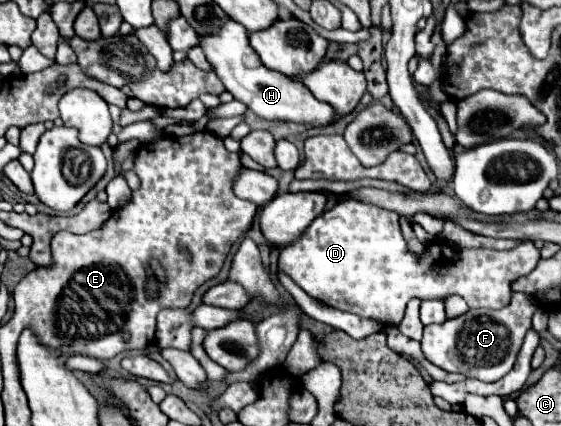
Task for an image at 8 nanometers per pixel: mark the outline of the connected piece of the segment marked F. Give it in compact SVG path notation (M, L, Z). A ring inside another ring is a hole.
M513 293L509 305L499 311L493 309L469 309L465 315L447 319L441 325L425 327L421 347L425 357L451 373L463 373L481 381L497 381L515 365L523 337L531 327L535 313L535 301L527 293Z

